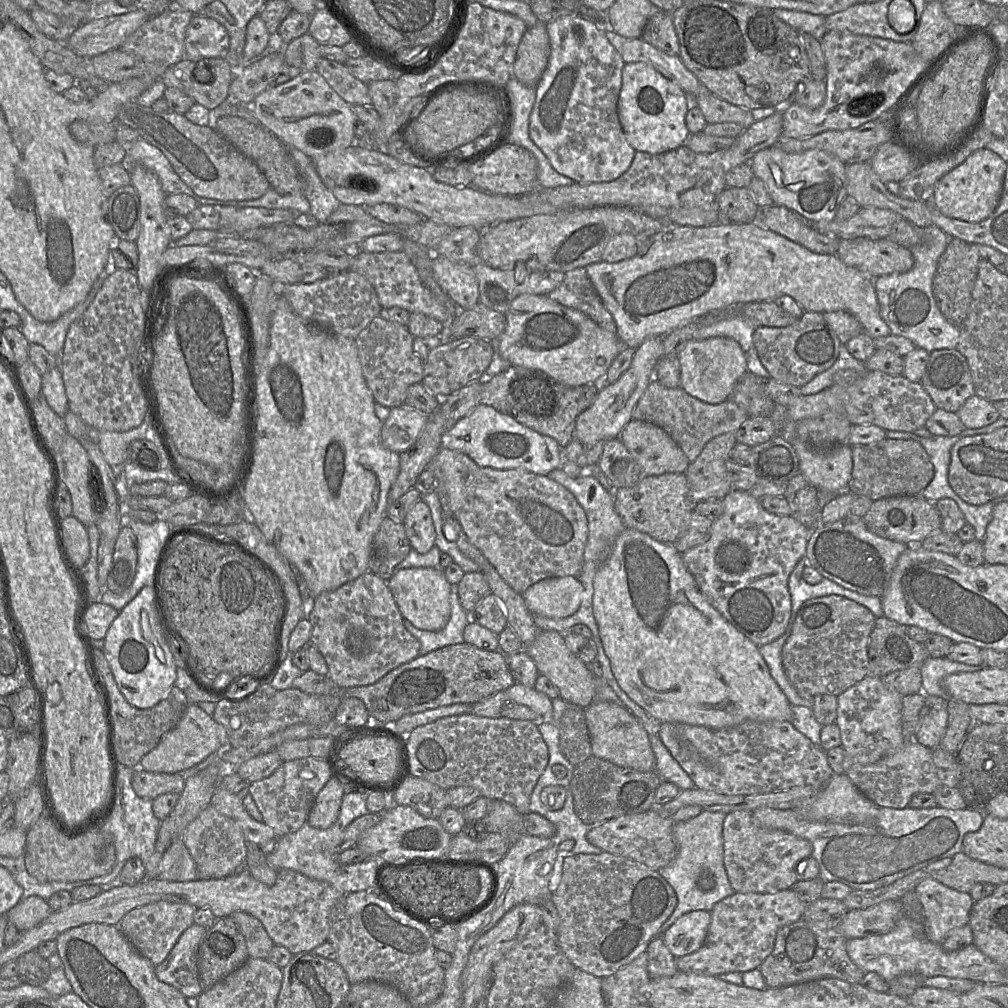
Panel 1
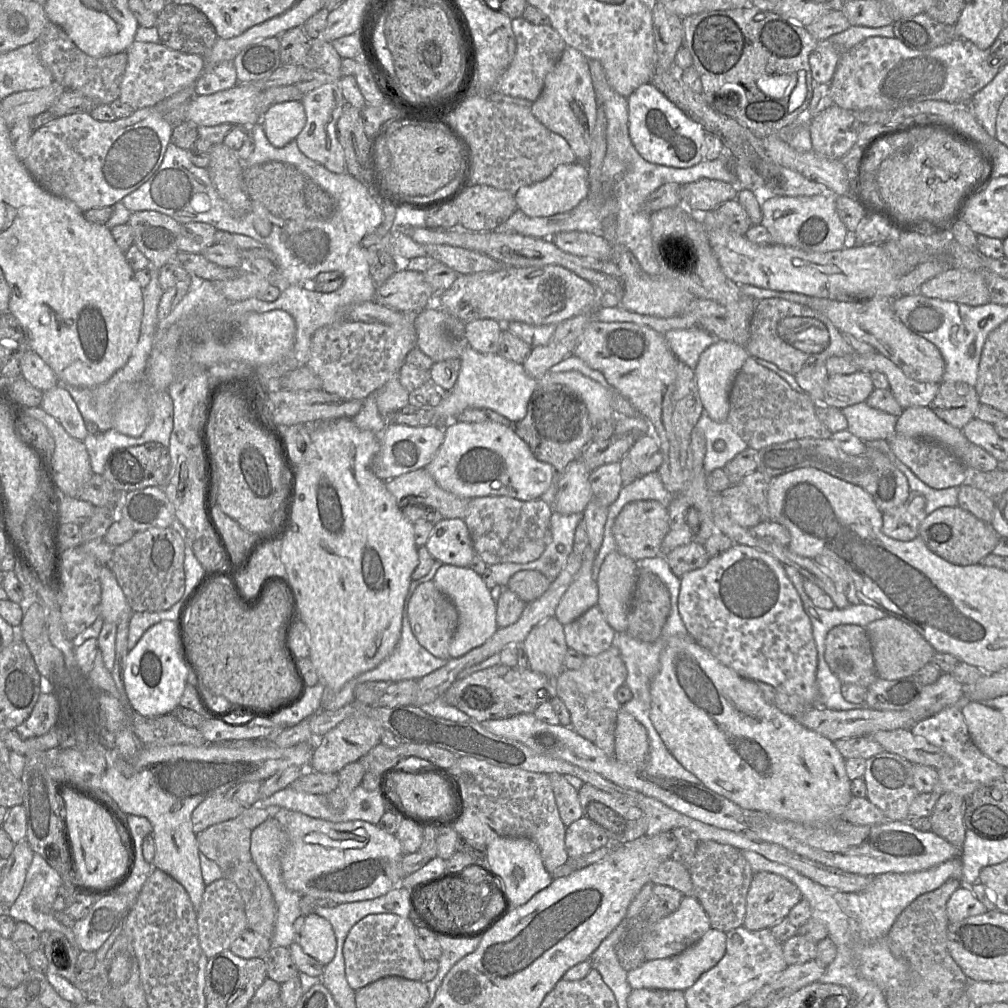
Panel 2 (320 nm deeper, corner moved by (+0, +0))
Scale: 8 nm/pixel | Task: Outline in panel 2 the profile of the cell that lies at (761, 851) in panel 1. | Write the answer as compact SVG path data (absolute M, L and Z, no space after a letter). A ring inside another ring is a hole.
M771 872L754 873L746 897L743 925L753 931L772 928L801 899L799 888L785 877Z

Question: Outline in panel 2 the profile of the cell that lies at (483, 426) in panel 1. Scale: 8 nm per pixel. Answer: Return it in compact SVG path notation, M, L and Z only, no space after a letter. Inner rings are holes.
M454 421L444 428L444 441L425 469L445 491L456 496L476 497L504 495L523 501L535 500L548 489L555 471L551 464L536 459L528 444L516 434L513 427L495 422Z

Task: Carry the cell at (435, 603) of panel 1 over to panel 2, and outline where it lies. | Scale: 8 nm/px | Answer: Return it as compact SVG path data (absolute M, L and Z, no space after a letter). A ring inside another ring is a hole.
M443 564L432 579L434 585L455 605L458 625L449 645L450 658L458 658L482 646L498 630L496 622L497 604L481 575L469 567Z

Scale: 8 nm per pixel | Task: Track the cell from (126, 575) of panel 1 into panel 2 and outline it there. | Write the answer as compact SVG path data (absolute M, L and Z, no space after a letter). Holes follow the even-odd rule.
M151 528L115 547L109 562L133 612L161 612L178 603L185 593L186 537L181 529Z

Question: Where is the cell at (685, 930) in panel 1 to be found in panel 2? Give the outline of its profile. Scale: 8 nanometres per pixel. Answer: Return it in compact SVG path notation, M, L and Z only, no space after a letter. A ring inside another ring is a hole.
M709 929L696 943L681 953L663 959L645 960L640 966L628 972L627 981L632 989L667 989L685 991L699 977L714 967L725 955L726 933Z

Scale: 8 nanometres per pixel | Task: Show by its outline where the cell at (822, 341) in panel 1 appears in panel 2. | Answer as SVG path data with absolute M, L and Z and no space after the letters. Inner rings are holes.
M856 371L849 375L829 375L822 404L842 410L865 402L874 389L869 373Z

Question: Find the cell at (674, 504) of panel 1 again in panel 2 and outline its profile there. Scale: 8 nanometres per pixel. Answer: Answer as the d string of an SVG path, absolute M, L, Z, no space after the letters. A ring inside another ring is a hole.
M637 500L626 504L616 516L613 536L617 549L623 555L640 561L662 553L662 543L669 529L667 507L655 500Z

